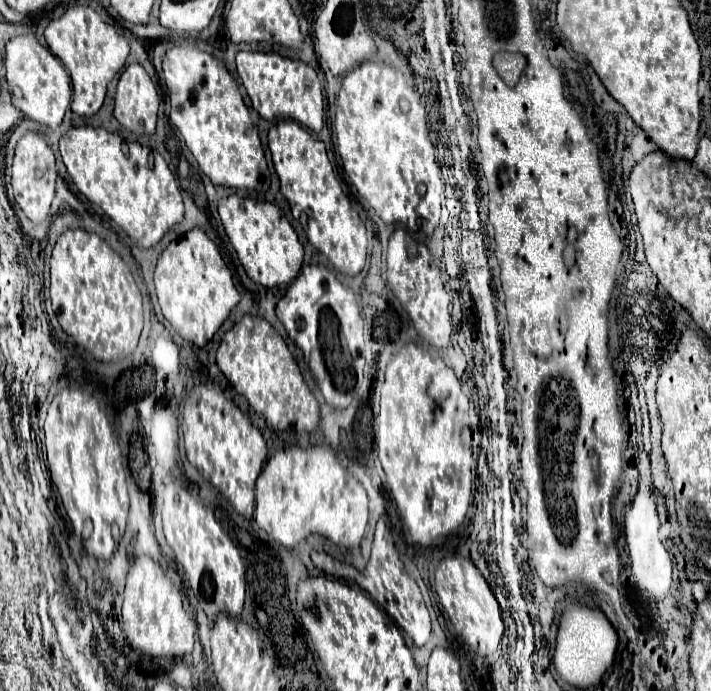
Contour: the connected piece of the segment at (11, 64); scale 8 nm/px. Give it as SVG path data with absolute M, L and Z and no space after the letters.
M26 34L26 36L16 36L6 44L4 66L6 66L6 82L12 96L12 104L26 118L44 124L48 128L58 128L64 120L64 114L72 98L70 76L64 70L64 64L48 48L44 48L34 34Z

